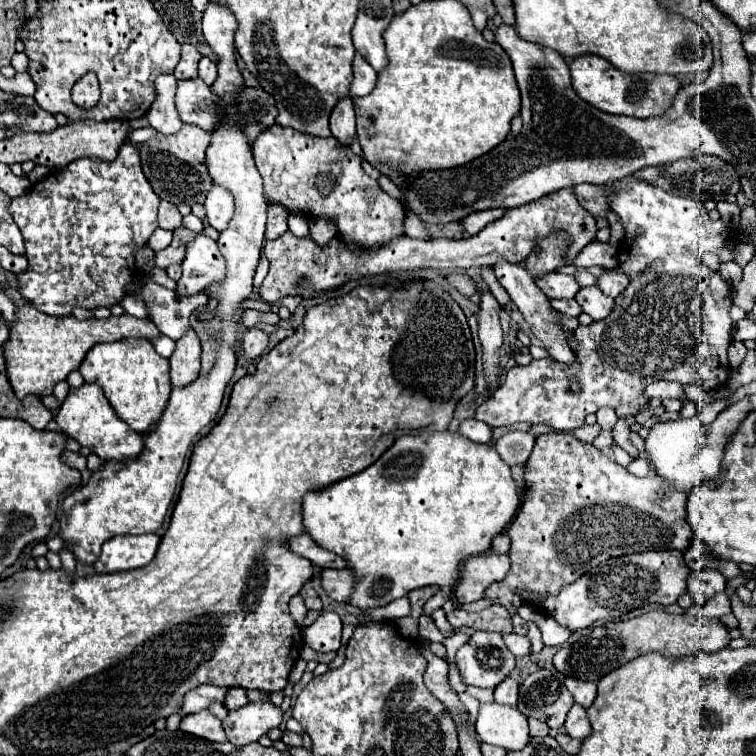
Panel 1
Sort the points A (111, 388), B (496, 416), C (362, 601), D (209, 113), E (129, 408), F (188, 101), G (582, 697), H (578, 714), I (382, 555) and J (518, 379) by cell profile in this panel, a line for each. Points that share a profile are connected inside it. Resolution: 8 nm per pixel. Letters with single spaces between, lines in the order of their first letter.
A E
B J
C I
D F
G
H

